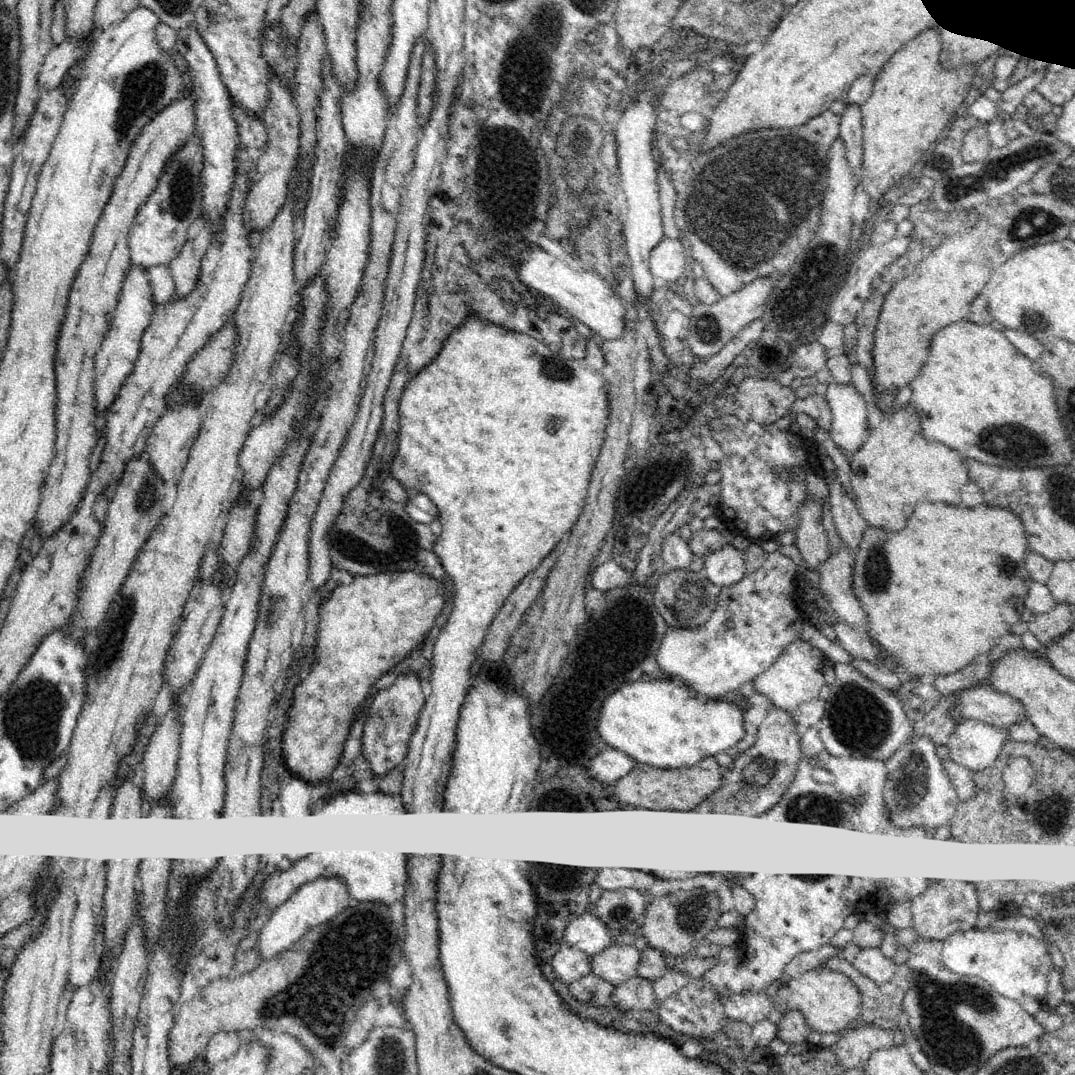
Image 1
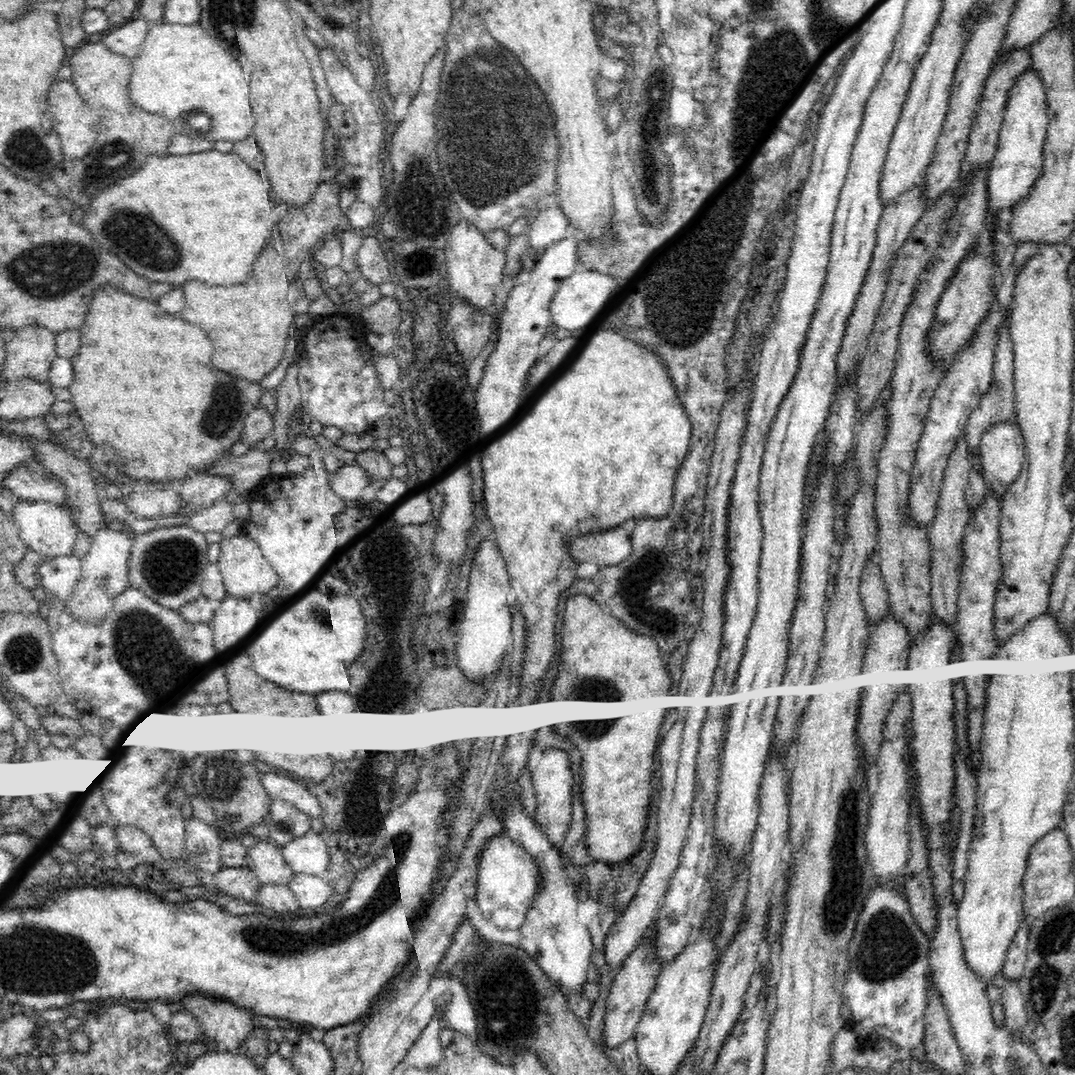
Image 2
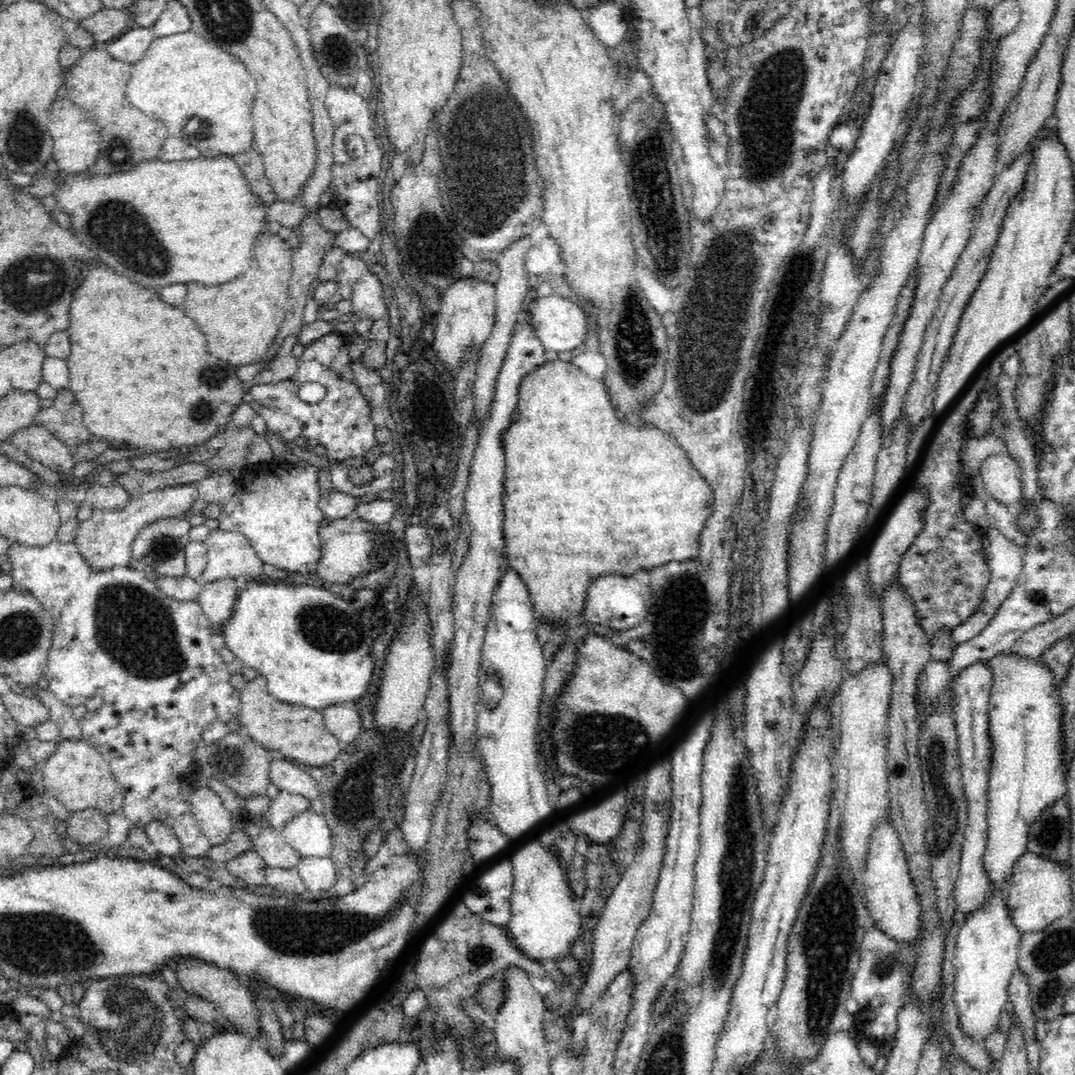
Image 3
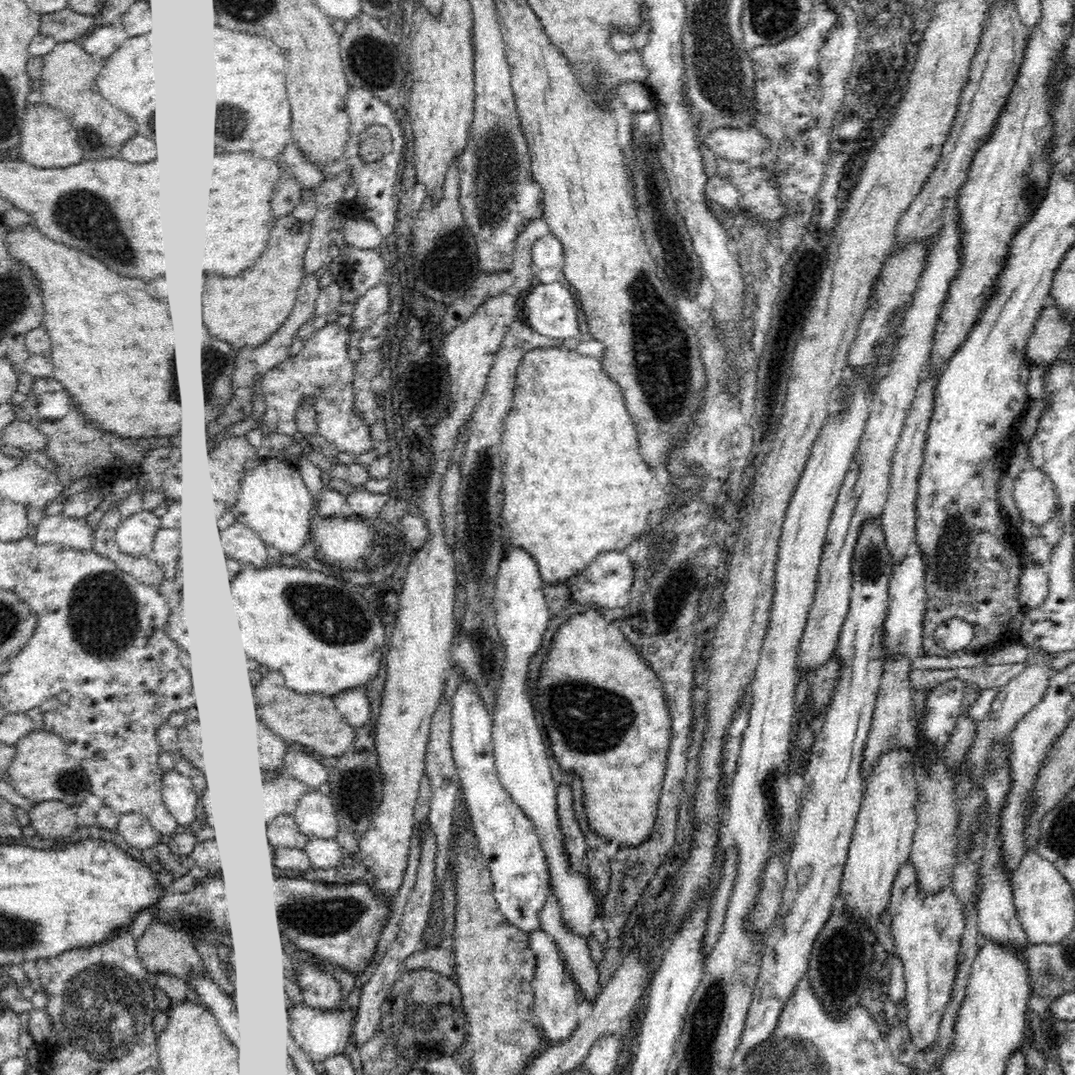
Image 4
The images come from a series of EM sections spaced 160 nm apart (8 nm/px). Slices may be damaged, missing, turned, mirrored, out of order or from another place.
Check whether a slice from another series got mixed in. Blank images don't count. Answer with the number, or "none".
none

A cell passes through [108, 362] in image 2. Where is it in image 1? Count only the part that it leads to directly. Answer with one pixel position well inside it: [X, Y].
[947, 589]

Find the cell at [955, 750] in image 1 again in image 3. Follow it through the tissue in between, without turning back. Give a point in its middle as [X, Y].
[28, 520]

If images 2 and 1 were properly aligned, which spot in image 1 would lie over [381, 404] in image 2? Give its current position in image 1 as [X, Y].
[737, 490]

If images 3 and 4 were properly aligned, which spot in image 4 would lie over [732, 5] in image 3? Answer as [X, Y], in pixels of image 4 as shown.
[731, 1]

